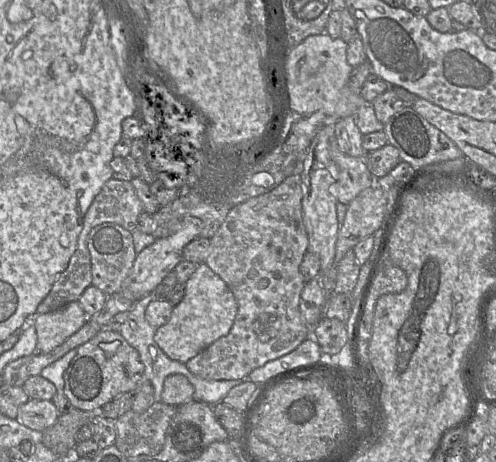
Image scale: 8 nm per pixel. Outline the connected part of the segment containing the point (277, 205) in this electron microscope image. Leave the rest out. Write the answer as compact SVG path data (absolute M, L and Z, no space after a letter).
M300 174L287 177L271 191L248 199L230 209L224 222L211 238L210 253L205 264L225 281L238 304L237 315L230 332L217 339L195 357L186 367L206 380L248 380L248 375L268 361L296 349L311 336L300 312L300 297L305 281L300 264L308 251L308 236L303 221L302 179Z

